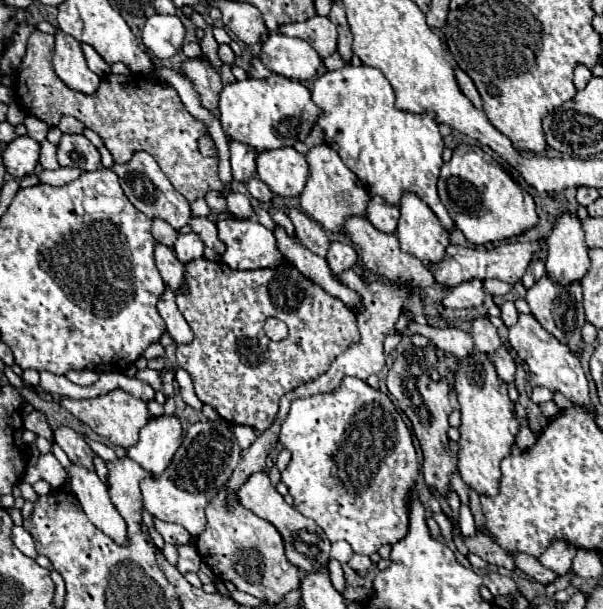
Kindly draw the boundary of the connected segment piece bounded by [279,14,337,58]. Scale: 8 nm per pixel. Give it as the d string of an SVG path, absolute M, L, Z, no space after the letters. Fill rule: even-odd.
M311 16L309 20L303 22L293 22L293 24L283 24L279 28L281 34L285 36L297 36L307 40L321 58L331 56L337 50L337 28L329 18L323 16Z

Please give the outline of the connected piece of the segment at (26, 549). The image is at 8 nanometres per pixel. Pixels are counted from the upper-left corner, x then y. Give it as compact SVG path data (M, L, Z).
M15 526L13 528L13 542L15 542L15 546L25 554L25 556L29 556L29 558L35 558L37 556L37 550L35 550L35 542L33 542L33 538L31 538L31 534L23 528L23 526Z

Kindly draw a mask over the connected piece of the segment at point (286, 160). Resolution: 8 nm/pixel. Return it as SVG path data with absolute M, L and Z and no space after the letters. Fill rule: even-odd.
M277 148L257 156L257 176L271 188L273 194L289 198L303 192L309 166L305 156L295 148Z

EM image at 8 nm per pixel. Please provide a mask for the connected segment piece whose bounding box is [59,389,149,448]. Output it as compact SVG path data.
M121 389L113 390L109 394L101 395L95 398L87 398L87 400L77 400L77 398L67 398L61 396L61 408L65 408L67 412L71 412L77 420L81 420L83 424L87 424L95 434L99 434L105 440L111 440L117 446L133 446L137 442L137 434L139 430L147 424L149 420L149 410L147 410L147 402L143 402L137 398L123 392Z

